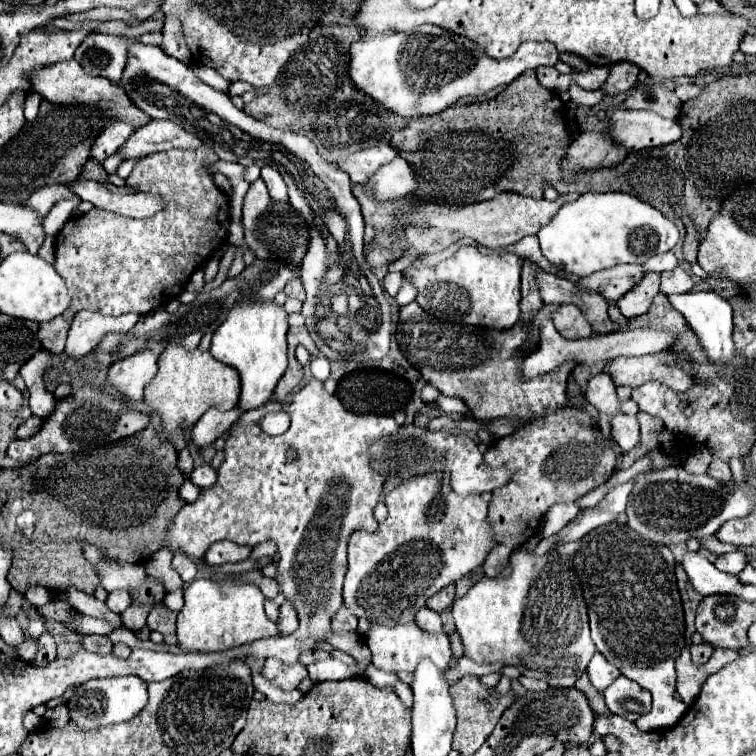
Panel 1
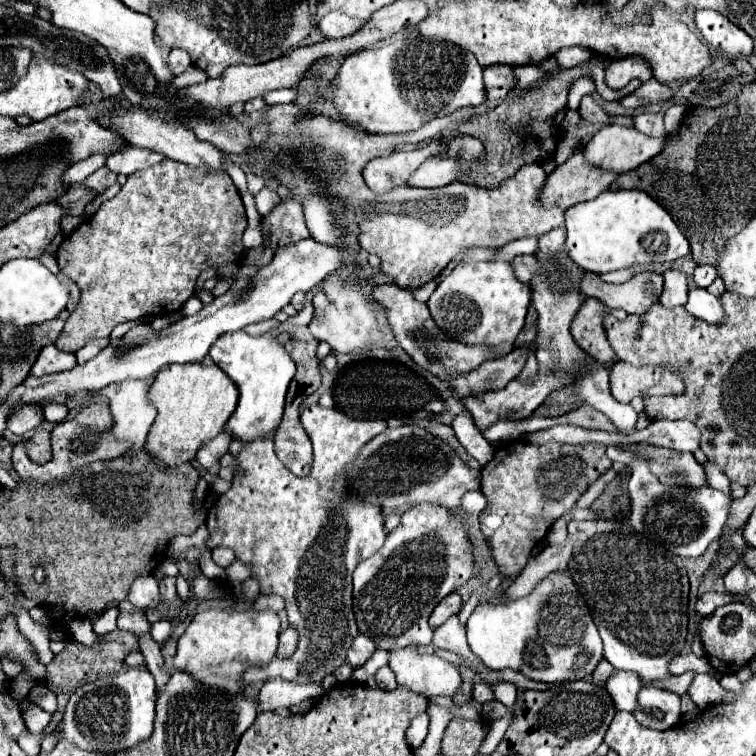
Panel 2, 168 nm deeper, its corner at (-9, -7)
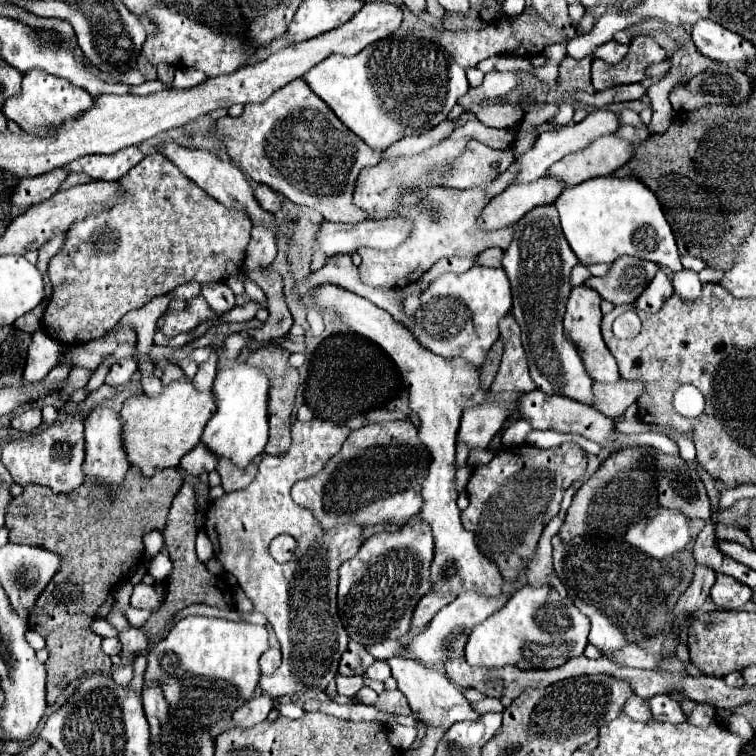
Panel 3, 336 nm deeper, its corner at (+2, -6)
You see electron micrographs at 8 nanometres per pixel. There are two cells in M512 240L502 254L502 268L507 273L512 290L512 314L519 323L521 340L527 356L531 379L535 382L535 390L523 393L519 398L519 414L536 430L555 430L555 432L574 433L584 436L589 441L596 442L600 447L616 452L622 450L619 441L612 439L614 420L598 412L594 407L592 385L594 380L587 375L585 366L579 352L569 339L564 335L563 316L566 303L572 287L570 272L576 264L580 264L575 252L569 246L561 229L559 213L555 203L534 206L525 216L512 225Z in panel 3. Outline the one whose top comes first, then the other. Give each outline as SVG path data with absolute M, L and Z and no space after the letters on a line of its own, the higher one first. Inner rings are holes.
M555 203L534 206L512 227L512 240L504 249L501 264L510 282L512 314L521 329L531 379L546 394L594 405L594 380L587 375L575 344L564 335L563 316L572 290L570 272L580 263L563 235Z
M537 387L531 392L523 393L518 404L520 419L528 422L532 429L578 434L589 441L596 442L600 447L609 449L610 452L616 452L625 447L619 441L612 439L614 420L598 412L594 405L588 406L561 395L546 394Z

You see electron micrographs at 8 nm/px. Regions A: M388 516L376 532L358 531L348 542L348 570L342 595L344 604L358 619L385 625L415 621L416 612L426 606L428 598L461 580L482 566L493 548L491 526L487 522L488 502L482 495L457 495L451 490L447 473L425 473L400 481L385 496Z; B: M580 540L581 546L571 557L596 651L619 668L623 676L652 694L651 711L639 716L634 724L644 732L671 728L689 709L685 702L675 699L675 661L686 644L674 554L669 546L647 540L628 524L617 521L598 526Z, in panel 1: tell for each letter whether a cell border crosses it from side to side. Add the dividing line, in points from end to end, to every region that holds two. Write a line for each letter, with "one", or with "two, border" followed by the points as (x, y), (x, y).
A: one
B: one

